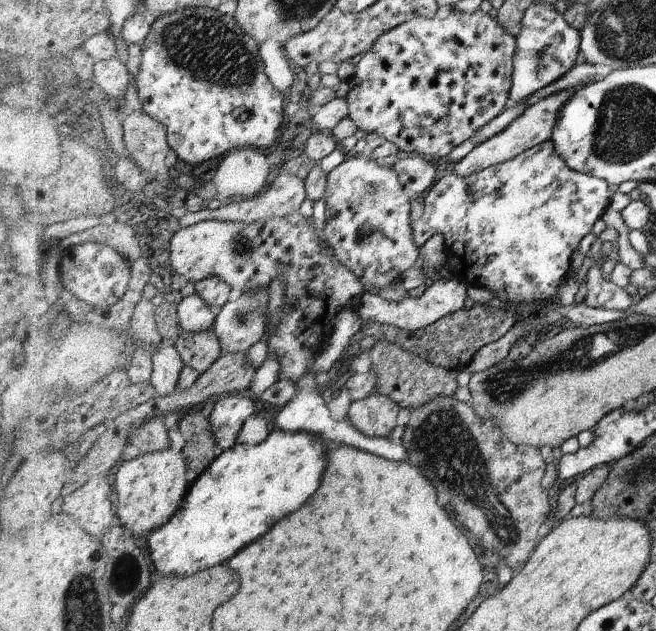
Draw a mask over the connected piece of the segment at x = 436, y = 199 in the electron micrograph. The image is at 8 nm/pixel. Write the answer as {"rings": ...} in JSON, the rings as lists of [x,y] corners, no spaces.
{"rings":[[[545,140],[514,158],[498,163],[470,176],[446,174],[433,182],[424,198],[422,216],[413,220],[413,238],[422,246],[433,234],[441,234],[446,252],[445,267],[456,279],[469,286],[488,288],[496,298],[507,302],[518,317],[533,311],[533,303],[554,299],[562,278],[568,275],[572,252],[580,240],[592,232],[594,222],[608,206],[608,184],[605,179],[575,171],[559,155],[553,140]]]}

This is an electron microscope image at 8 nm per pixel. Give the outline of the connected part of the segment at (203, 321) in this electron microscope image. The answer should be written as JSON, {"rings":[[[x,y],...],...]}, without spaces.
{"rings":[[[195,293],[184,298],[178,306],[180,328],[192,333],[206,332],[214,328],[218,312],[201,295]]]}

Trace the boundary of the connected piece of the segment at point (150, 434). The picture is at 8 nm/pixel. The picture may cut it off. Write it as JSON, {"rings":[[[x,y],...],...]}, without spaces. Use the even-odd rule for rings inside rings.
{"rings":[[[162,418],[151,420],[142,425],[133,432],[130,442],[137,446],[144,455],[165,451],[172,446],[170,430]]]}

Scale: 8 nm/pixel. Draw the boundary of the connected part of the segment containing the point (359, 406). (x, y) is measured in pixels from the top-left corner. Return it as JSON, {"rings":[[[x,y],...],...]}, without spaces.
{"rings":[[[372,392],[365,399],[353,401],[347,419],[352,426],[369,437],[388,438],[396,428],[401,407],[386,395]]]}

